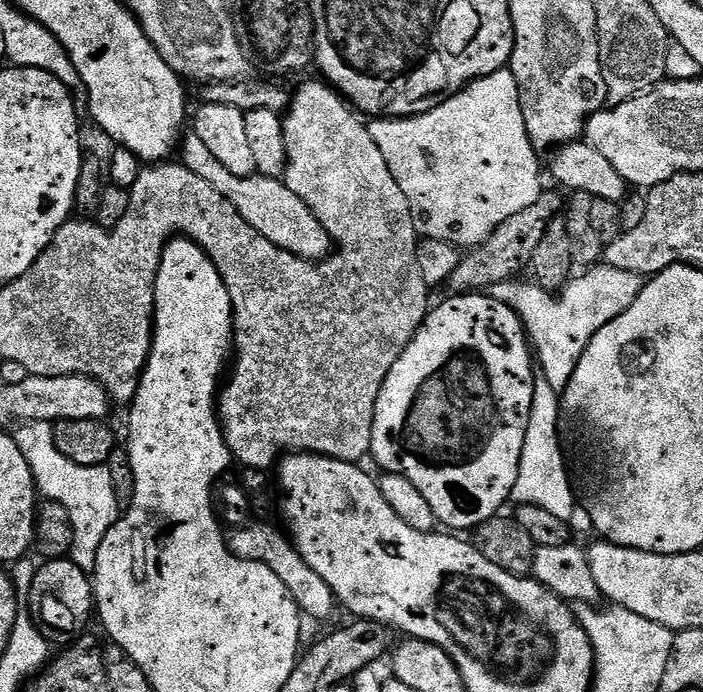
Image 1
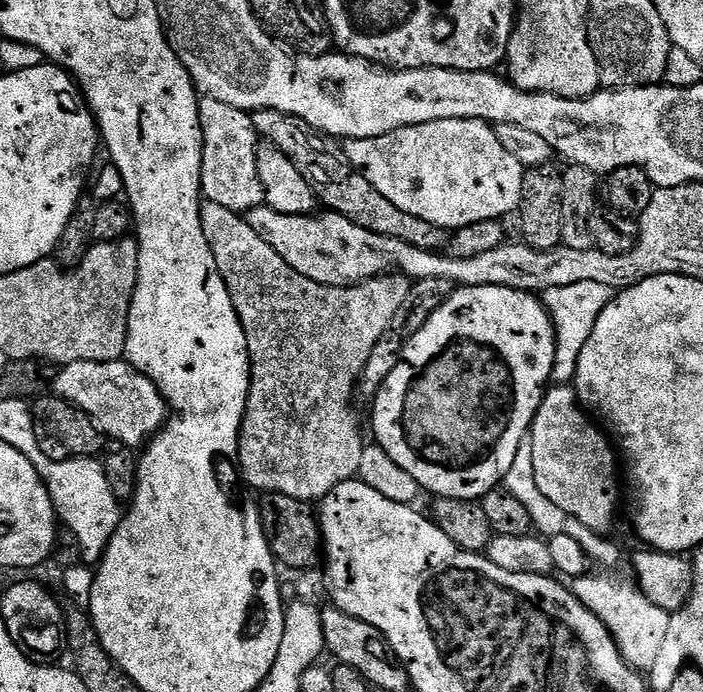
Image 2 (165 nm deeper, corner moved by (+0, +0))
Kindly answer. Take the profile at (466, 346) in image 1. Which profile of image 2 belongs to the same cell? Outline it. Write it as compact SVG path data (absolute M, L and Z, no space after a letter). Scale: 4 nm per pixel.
M474 286L473 288L457 287L448 300L430 314L430 318L404 345L400 353L398 366L390 370L390 378L380 387L372 404L372 432L375 443L380 445L406 474L418 482L425 493L433 492L436 498L454 498L455 500L479 501L490 490L501 487L504 479L508 477L510 466L514 466L514 458L518 450L529 435L532 423L536 417L536 411L544 400L544 393L549 387L552 378L552 367L556 361L556 327L552 324L552 315L544 307L543 299L539 295L523 292L522 290L510 290L506 286Z

